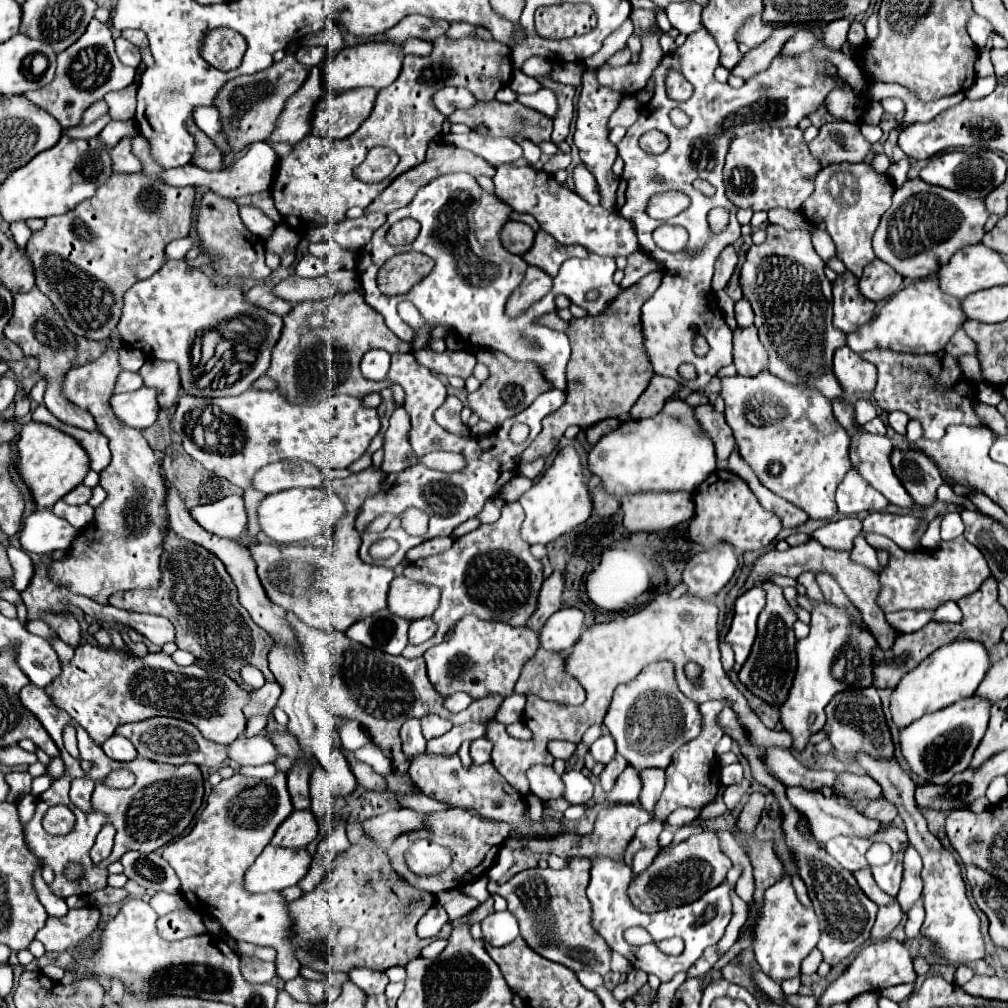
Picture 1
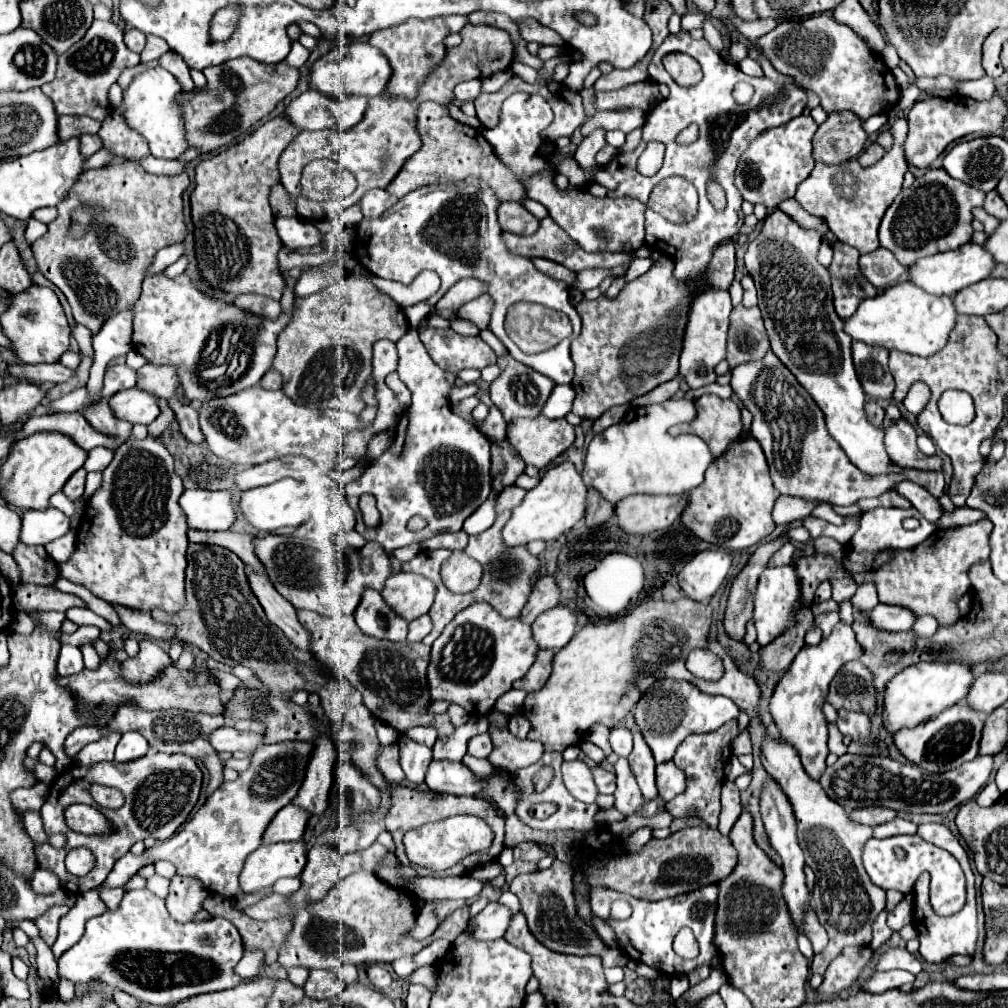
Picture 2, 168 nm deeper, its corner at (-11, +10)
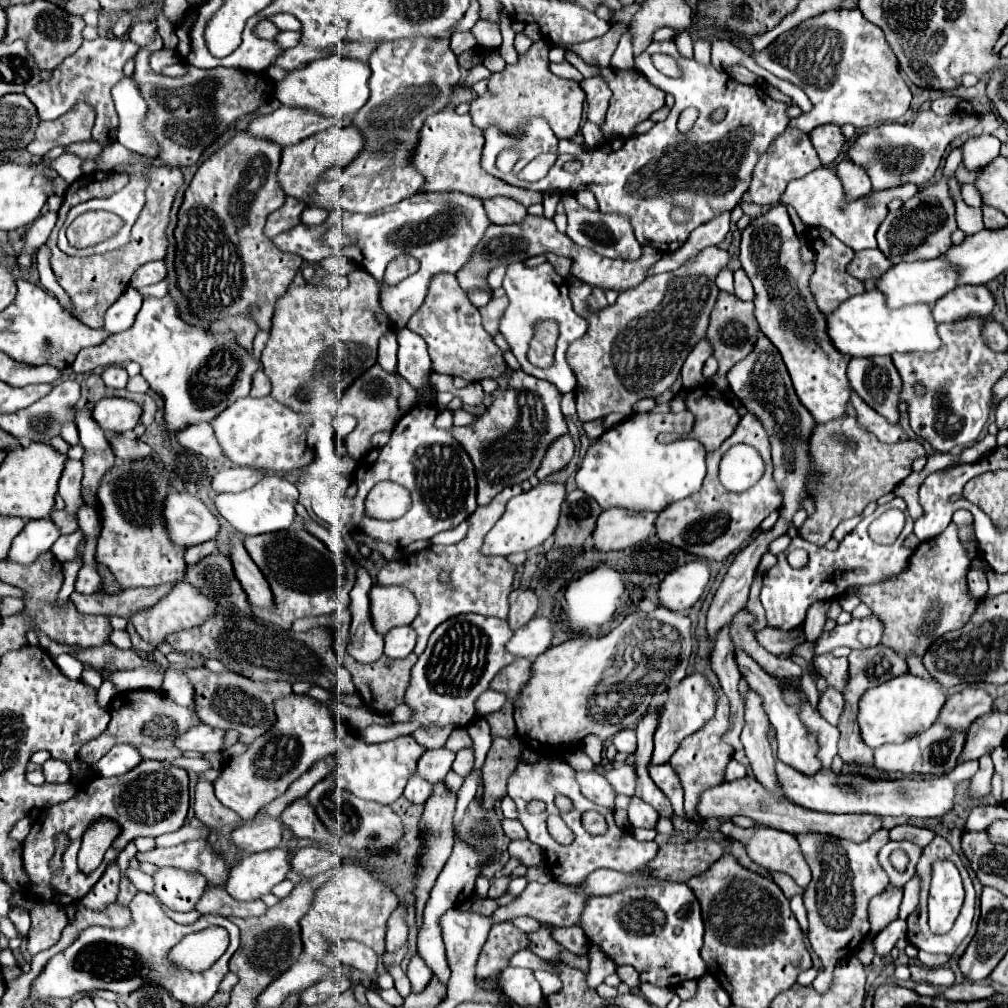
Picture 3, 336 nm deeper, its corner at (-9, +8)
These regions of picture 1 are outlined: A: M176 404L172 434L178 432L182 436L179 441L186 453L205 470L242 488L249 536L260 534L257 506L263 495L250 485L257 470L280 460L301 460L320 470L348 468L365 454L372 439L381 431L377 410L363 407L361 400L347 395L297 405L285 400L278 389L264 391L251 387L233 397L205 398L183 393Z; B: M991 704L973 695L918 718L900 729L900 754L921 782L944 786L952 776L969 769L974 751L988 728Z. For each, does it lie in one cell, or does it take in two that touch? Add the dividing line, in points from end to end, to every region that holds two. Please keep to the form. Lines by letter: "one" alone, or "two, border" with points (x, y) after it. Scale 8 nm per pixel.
A: one
B: one

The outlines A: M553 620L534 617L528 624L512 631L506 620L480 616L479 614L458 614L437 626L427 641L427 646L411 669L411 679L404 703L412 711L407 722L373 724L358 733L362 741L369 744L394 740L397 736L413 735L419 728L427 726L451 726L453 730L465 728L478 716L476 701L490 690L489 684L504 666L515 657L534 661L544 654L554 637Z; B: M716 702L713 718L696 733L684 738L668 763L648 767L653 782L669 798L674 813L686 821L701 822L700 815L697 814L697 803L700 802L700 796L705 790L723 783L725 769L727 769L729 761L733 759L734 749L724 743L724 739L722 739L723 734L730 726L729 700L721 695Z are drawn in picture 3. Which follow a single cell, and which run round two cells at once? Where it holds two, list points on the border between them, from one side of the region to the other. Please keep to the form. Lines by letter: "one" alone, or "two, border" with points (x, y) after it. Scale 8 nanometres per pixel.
A: two, border (514, 631), (504, 643), (504, 647), (516, 656)
B: two, border (668, 762), (678, 777), (683, 790), (684, 810), (691, 819)

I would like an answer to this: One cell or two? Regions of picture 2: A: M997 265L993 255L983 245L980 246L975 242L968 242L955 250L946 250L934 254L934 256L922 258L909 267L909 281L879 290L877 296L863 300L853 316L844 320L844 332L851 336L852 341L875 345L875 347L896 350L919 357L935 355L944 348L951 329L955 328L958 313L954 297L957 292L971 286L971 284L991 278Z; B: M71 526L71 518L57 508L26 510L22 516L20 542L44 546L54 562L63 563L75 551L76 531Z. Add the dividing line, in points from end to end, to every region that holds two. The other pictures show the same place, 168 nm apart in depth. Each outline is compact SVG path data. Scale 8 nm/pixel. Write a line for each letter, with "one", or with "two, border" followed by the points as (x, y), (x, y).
A: two, border (909, 281), (931, 294), (946, 294), (953, 297)
B: two, border (72, 530), (65, 535), (53, 539), (44, 546)

